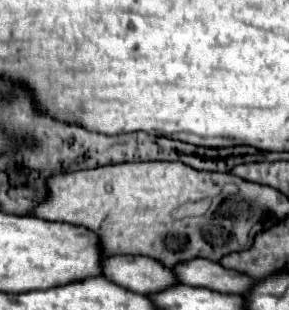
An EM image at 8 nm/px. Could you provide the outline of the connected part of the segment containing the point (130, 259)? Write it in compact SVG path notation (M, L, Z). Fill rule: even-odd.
M113 255L101 259L101 273L111 283L129 289L133 293L153 293L153 289L165 289L165 285L173 285L173 277L169 277L169 269L149 257L137 255Z

